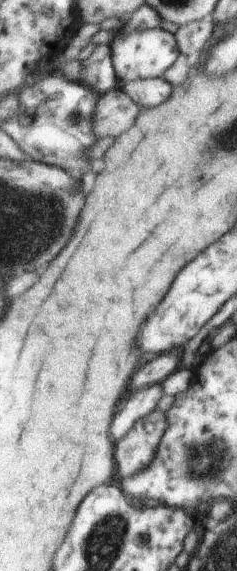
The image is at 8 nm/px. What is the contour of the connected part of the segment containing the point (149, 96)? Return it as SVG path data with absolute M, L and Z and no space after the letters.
M155 77L129 82L123 89L141 108L151 108L165 103L173 95L173 87L163 77Z

